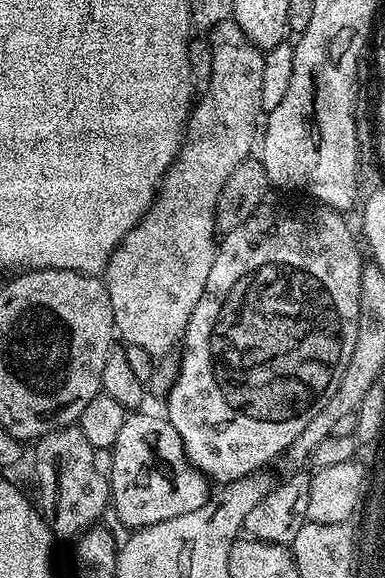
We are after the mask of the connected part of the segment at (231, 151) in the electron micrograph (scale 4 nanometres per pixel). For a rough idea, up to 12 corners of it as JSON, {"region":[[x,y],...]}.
{"region":[[212,25],[213,78],[102,273],[125,345],[183,341],[218,194],[253,155],[265,53]]}

